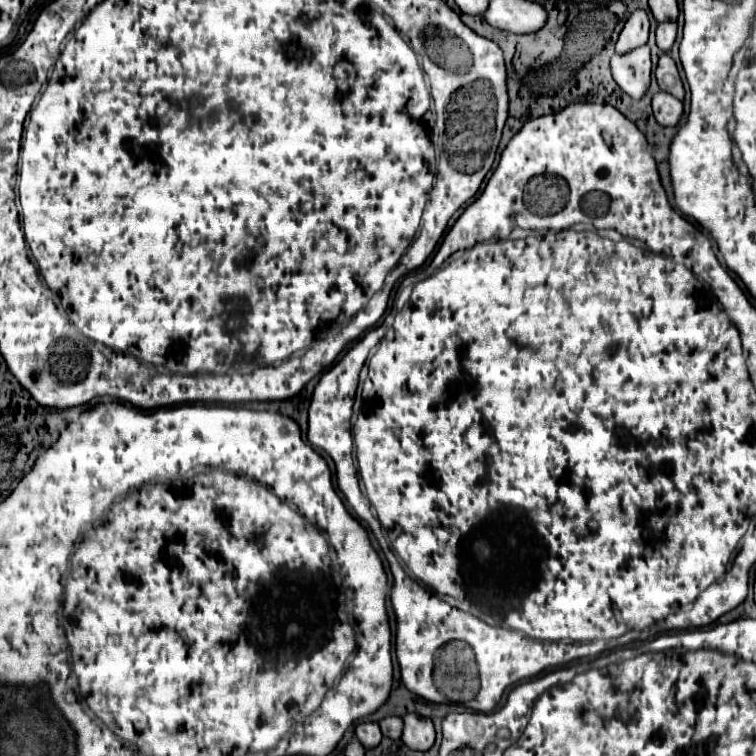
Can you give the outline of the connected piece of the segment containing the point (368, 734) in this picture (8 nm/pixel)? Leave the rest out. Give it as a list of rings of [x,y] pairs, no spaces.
[[[374,722],[358,724],[358,726],[356,726],[356,736],[358,736],[358,740],[364,744],[364,748],[374,748],[374,746],[378,746],[380,740],[382,740],[380,726],[374,724]]]

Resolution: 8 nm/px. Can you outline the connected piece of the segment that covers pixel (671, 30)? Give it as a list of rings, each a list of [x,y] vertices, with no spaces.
[[[664,22],[664,24],[658,24],[656,28],[656,44],[662,52],[668,52],[672,48],[676,40],[676,24],[672,22]]]

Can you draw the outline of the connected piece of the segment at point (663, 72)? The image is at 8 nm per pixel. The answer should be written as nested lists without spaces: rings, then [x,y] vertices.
[[[668,54],[660,56],[658,68],[656,68],[656,80],[658,80],[660,90],[676,96],[678,100],[684,100],[684,86],[682,86],[676,62]]]

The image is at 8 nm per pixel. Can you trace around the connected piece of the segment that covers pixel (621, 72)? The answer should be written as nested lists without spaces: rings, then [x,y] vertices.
[[[648,44],[624,56],[612,56],[612,76],[616,84],[634,100],[640,100],[650,86],[650,48]]]

